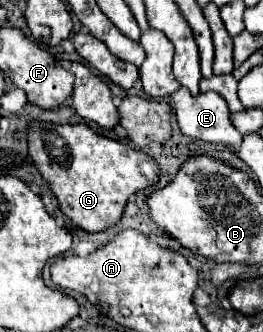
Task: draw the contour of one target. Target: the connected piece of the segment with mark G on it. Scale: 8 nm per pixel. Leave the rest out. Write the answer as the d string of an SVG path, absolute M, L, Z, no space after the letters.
M30 121L28 125L28 153L38 169L38 173L48 181L54 197L58 199L60 211L74 221L76 227L80 227L86 233L98 233L108 227L112 227L126 205L126 199L144 187L150 187L152 183L158 181L158 165L156 161L142 153L136 151L128 145L122 145L120 141L114 141L110 137L100 135L96 129L92 129L86 123L78 125L58 125L58 123L48 123L48 121Z

